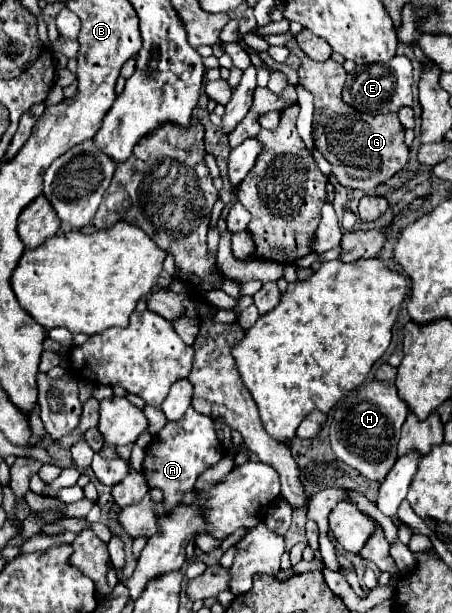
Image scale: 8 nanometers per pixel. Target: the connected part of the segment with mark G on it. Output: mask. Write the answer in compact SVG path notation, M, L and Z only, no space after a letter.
M295 39L286 44L293 54L301 58L299 66L299 84L303 84L315 98L315 122L313 122L313 138L317 150L327 158L333 166L333 176L345 188L357 188L369 192L379 184L387 182L395 176L409 160L409 150L403 142L405 130L399 124L397 114L359 114L351 106L341 100L341 90L345 84L345 70L339 62L315 62L307 58Z

